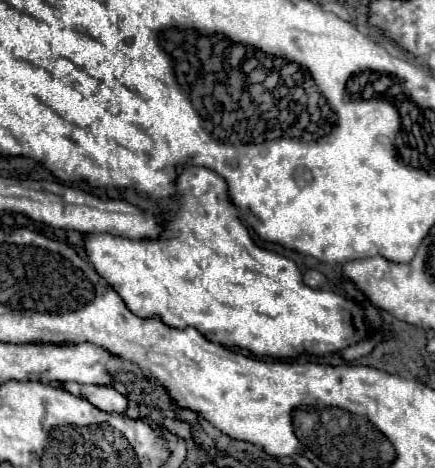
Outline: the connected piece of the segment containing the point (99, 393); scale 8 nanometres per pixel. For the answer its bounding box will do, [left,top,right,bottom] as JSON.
[63,383,127,413]

